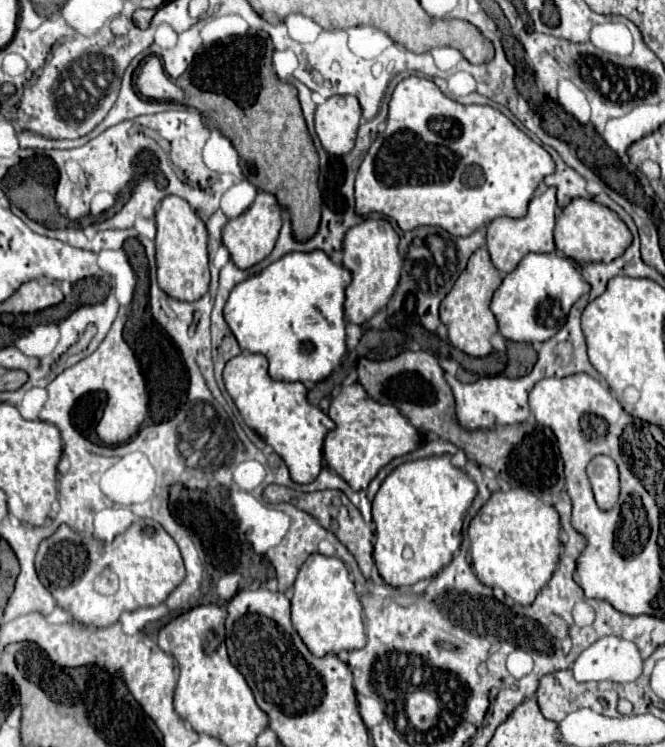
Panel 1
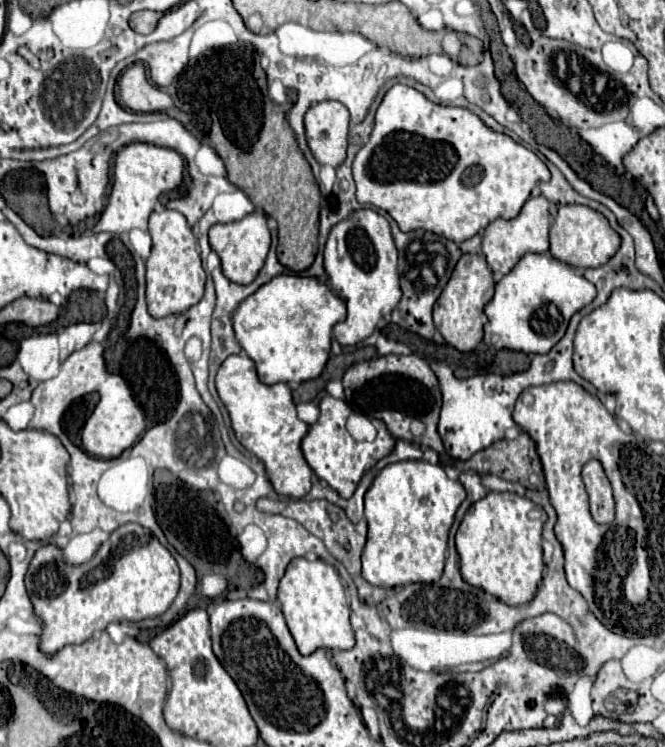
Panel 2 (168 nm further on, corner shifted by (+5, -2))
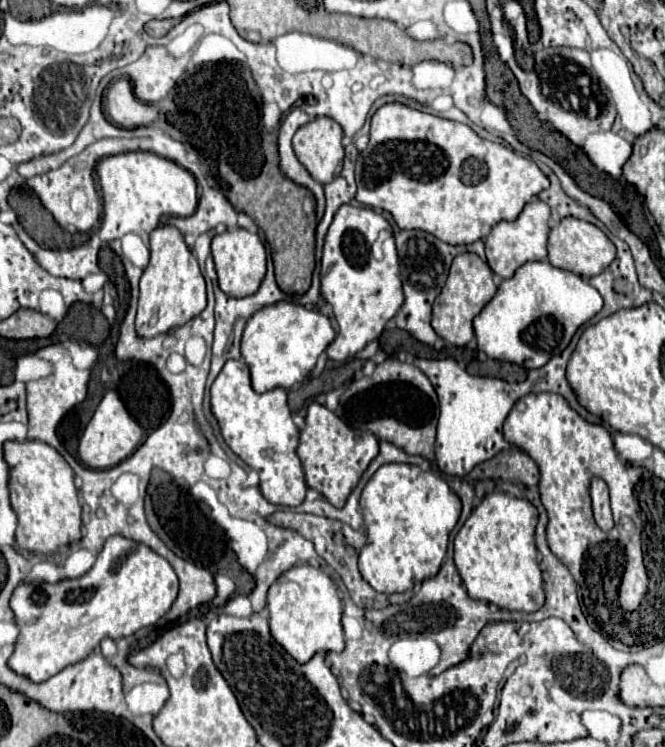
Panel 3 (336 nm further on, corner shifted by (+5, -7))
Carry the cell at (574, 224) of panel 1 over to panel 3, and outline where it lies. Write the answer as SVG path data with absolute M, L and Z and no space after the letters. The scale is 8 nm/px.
M565 217L549 233L549 261L553 267L559 267L589 279L599 275L603 269L607 269L613 259L615 259L615 245L609 241L609 237L601 229L597 229L587 221Z

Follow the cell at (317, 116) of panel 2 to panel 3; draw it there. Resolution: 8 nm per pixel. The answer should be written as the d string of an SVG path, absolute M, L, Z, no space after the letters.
M329 117L303 125L293 137L293 151L299 163L321 185L331 183L343 169L343 131Z

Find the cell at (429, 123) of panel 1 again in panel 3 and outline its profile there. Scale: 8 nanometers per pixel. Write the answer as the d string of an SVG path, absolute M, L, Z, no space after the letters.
M389 103L389 105L383 105L375 111L375 115L371 117L371 139L369 139L369 145L365 151L359 153L359 159L357 159L357 167L355 167L355 179L357 179L357 195L355 199L363 205L369 205L373 209L385 209L393 215L395 223L401 227L401 229L421 229L421 231L427 231L431 235L435 235L437 239L449 243L449 245L469 245L469 243L475 243L477 239L483 239L499 221L513 221L523 205L535 197L537 193L541 193L543 189L549 187L549 179L543 175L543 171L527 157L521 157L519 153L515 153L513 149L501 145L501 143L493 143L493 141L487 141L487 139L481 139L479 135L475 135L475 131L465 125L465 123L457 123L457 121L449 121L449 119L441 119L441 117L433 117L429 113L421 113L421 111L415 111L415 109L409 109L401 103Z

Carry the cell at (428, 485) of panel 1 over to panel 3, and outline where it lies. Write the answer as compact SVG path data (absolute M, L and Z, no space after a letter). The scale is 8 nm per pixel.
M389 463L367 481L361 509L369 537L359 553L359 571L375 591L391 595L413 589L417 581L441 569L449 533L461 515L461 501L439 475L421 471L417 465Z

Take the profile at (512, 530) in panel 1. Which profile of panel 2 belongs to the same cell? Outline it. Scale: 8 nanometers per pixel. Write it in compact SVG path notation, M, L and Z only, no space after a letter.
M489 492L485 498L477 500L465 512L455 536L463 580L497 596L509 606L529 602L545 568L541 548L541 530L545 522L545 510L515 492Z

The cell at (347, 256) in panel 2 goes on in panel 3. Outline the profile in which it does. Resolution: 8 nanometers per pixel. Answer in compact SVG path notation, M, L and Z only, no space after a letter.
M341 205L339 209L337 209L337 213L335 213L335 217L333 217L333 223L329 225L329 231L327 231L327 235L325 235L325 245L323 245L323 257L321 257L321 273L319 273L319 279L321 279L321 297L331 305L331 309L333 309L333 321L335 321L335 325L337 325L337 337L333 339L333 343L327 347L327 357L329 359L333 359L333 361L343 361L343 359L347 359L347 357L353 357L357 351L361 351L369 341L373 341L373 339L377 339L379 335L381 335L381 331L385 329L385 323L399 311L399 307L403 305L403 289L401 289L401 279L399 279L399 263L397 263L397 251L395 251L395 241L393 239L389 239L389 241L385 241L383 243L383 257L381 259L375 259L373 255L371 255L371 245L375 243L375 239L377 239L377 235L379 235L379 231L383 231L383 229L389 229L389 233L391 233L391 225L379 215L379 213L375 213L373 209L369 209L369 207L353 207L353 205Z

